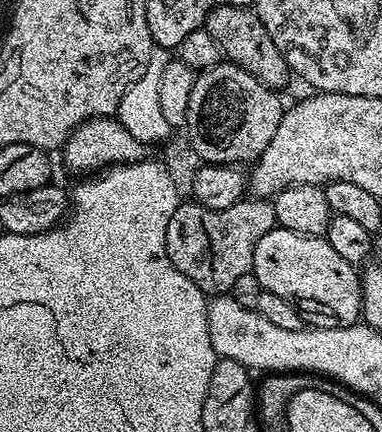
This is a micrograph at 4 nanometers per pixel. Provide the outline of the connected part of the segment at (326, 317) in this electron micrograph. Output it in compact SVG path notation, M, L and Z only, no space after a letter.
M281 227L272 228L256 245L255 259L253 270L256 279L260 279L263 290L268 293L275 293L280 295L280 299L288 299L288 303L292 303L298 308L298 313L301 315L303 322L307 326L315 329L323 329L324 327L344 327L347 329L350 325L358 325L362 316L362 282L360 280L360 273L357 268L348 263L344 263L344 259L340 259L340 255L336 255L336 251L332 251L332 247L322 237L305 237L296 231L288 231Z

